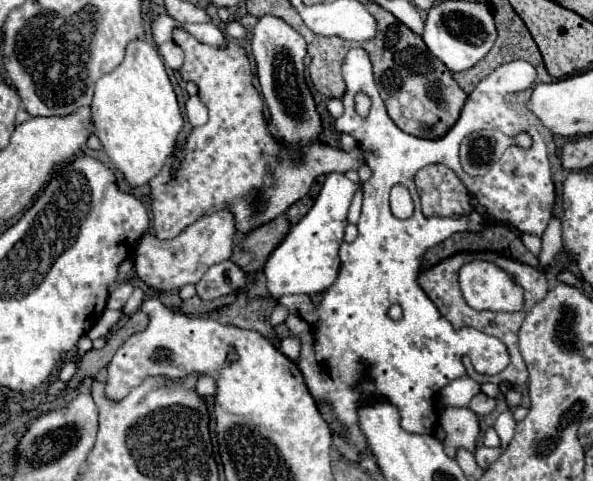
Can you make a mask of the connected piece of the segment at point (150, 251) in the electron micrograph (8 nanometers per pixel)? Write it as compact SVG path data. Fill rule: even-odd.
M224 210L202 216L194 224L190 224L186 230L182 230L176 238L170 238L170 240L158 240L150 232L146 232L140 238L140 244L136 246L134 270L148 288L158 290L158 292L170 292L186 284L198 284L202 274L212 264L224 262L232 256L234 236L236 232L234 232L232 214Z

